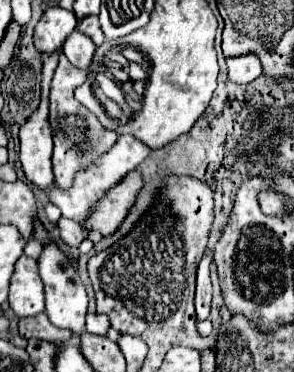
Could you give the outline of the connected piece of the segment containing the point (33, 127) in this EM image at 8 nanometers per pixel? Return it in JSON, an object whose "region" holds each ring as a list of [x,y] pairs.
{"region":[[[56,51],[44,59],[40,105],[34,111],[34,115],[30,115],[30,119],[26,119],[26,123],[20,127],[20,133],[18,133],[18,137],[20,137],[20,163],[22,163],[22,169],[26,173],[26,179],[30,183],[42,187],[42,189],[46,189],[48,185],[54,183],[54,175],[52,175],[52,131],[48,125],[48,89],[50,89],[52,75],[58,67],[58,57],[60,57],[60,51]]]}

